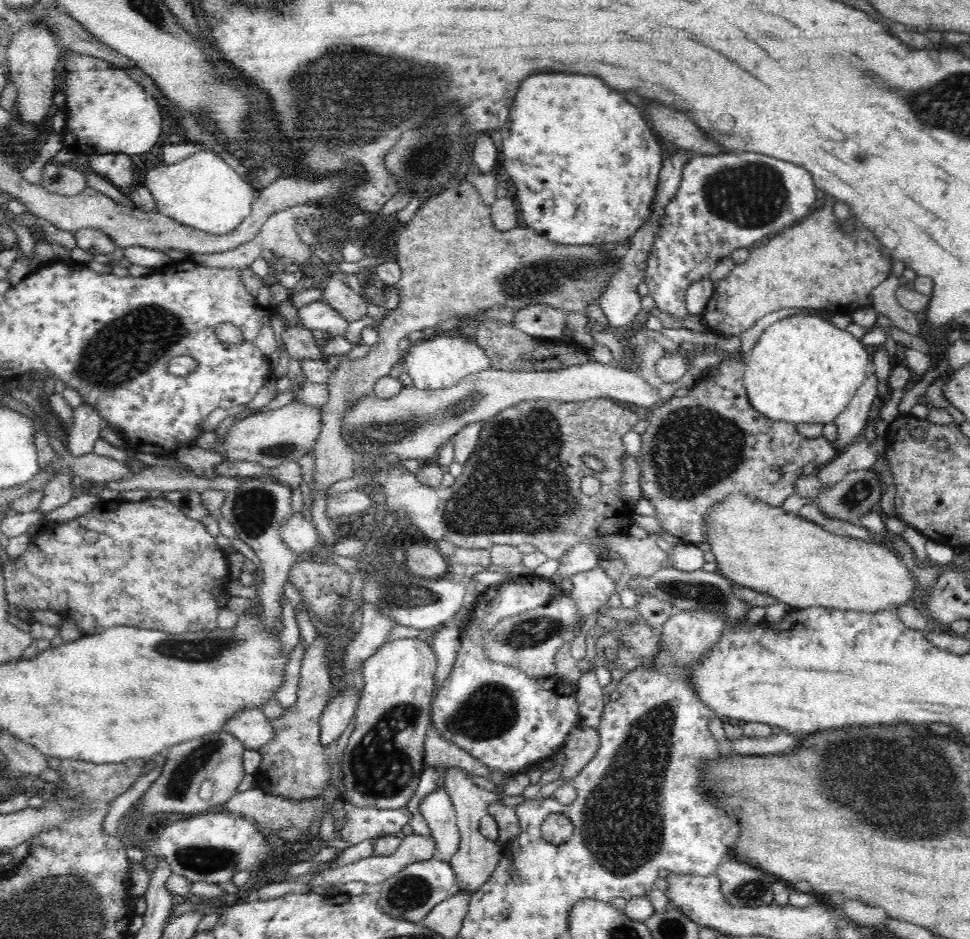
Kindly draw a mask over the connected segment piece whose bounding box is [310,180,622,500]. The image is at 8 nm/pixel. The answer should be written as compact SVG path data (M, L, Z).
M462 180L462 182L459 183L458 186L454 186L454 188L446 188L441 193L433 193L433 195L429 195L426 200L423 200L420 207L411 217L410 221L397 225L396 235L398 241L396 244L396 254L394 255L393 260L400 265L401 279L393 292L399 295L400 302L395 309L388 311L382 321L378 324L377 331L379 333L379 340L376 344L371 346L368 356L356 360L348 360L345 356L341 356L338 368L334 372L330 372L329 380L327 382L329 389L329 400L326 405L322 406L322 430L320 431L318 440L316 440L316 444L314 444L313 448L313 452L315 454L315 474L314 484L310 487L310 489L312 490L314 500L320 493L327 491L332 484L341 480L352 479L354 477L353 467L355 466L358 455L354 452L354 449L346 443L346 439L344 439L344 435L342 435L343 417L351 408L351 405L354 405L359 399L366 396L366 394L371 393L373 387L376 385L376 382L384 376L389 376L392 368L394 368L394 365L404 359L403 353L398 349L398 344L400 344L400 341L403 338L410 339L412 336L418 336L429 329L439 327L442 322L445 320L450 320L450 318L457 319L459 316L466 316L467 314L472 317L480 315L481 313L486 312L486 310L494 308L494 306L496 306L496 308L508 306L508 308L512 308L512 310L516 311L520 310L520 308L524 308L524 306L528 306L528 304L544 304L546 306L551 306L556 310L561 310L565 315L570 314L570 312L580 312L580 314L584 314L584 310L586 310L586 306L588 306L588 304L592 304L592 302L600 303L602 292L604 292L604 286L608 284L608 280L614 276L614 272L616 272L616 270L618 270L618 266L622 264L622 257L619 259L612 259L612 257L608 255L610 254L610 250L606 250L603 245L568 245L557 243L554 241L549 241L548 238L536 233L534 229L523 225L506 230L506 232L498 231L498 229L494 227L492 219L490 219L490 205L486 204L481 199L478 190L476 190L476 188L474 188L474 186L466 180Z

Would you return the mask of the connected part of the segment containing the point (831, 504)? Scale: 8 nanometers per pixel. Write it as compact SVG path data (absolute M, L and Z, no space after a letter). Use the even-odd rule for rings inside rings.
M872 468L850 472L845 478L842 478L842 481L836 484L834 489L824 489L818 476L812 473L809 476L802 474L797 479L794 490L798 495L813 500L813 502L820 507L820 510L830 518L838 518L852 524L860 524L860 518L862 518L866 512L872 512L874 504L880 501L884 493L880 476L878 476L876 470Z

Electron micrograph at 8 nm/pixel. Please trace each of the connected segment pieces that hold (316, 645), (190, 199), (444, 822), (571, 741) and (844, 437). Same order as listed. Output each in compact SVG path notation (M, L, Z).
M325 634L316 637L314 642L306 649L303 661L301 662L301 677L297 689L297 703L293 709L285 709L284 714L277 719L270 720L274 725L274 734L268 744L260 747L262 762L256 772L256 786L268 794L275 794L288 799L305 799L320 797L326 790L328 784L338 784L338 768L336 745L338 739L330 746L324 746L319 739L320 719L328 702L330 702L330 690L332 690L332 678L328 669L328 639Z
M210 148L176 164L160 164L146 174L145 187L156 201L157 212L208 234L228 234L251 215L257 191Z
M436 787L426 794L419 804L419 812L436 841L437 856L441 861L450 862L458 852L461 833L448 791L444 787Z
M581 724L570 730L563 743L562 751L566 755L566 762L560 779L571 782L596 756L600 748L600 733L595 728Z
M872 368L864 385L856 391L851 404L834 420L837 426L836 442L833 446L843 452L855 438L862 434L868 422L868 412L877 397L878 378Z

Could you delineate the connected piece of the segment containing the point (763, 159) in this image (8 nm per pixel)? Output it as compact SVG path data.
M725 152L692 157L682 170L682 182L676 196L668 202L660 220L648 268L644 270L643 281L649 288L648 294L655 300L655 307L660 312L672 314L676 320L688 320L690 314L685 299L688 286L701 278L708 278L718 261L729 257L737 248L751 249L810 215L820 203L816 199L816 189L812 175L805 168L765 154Z

